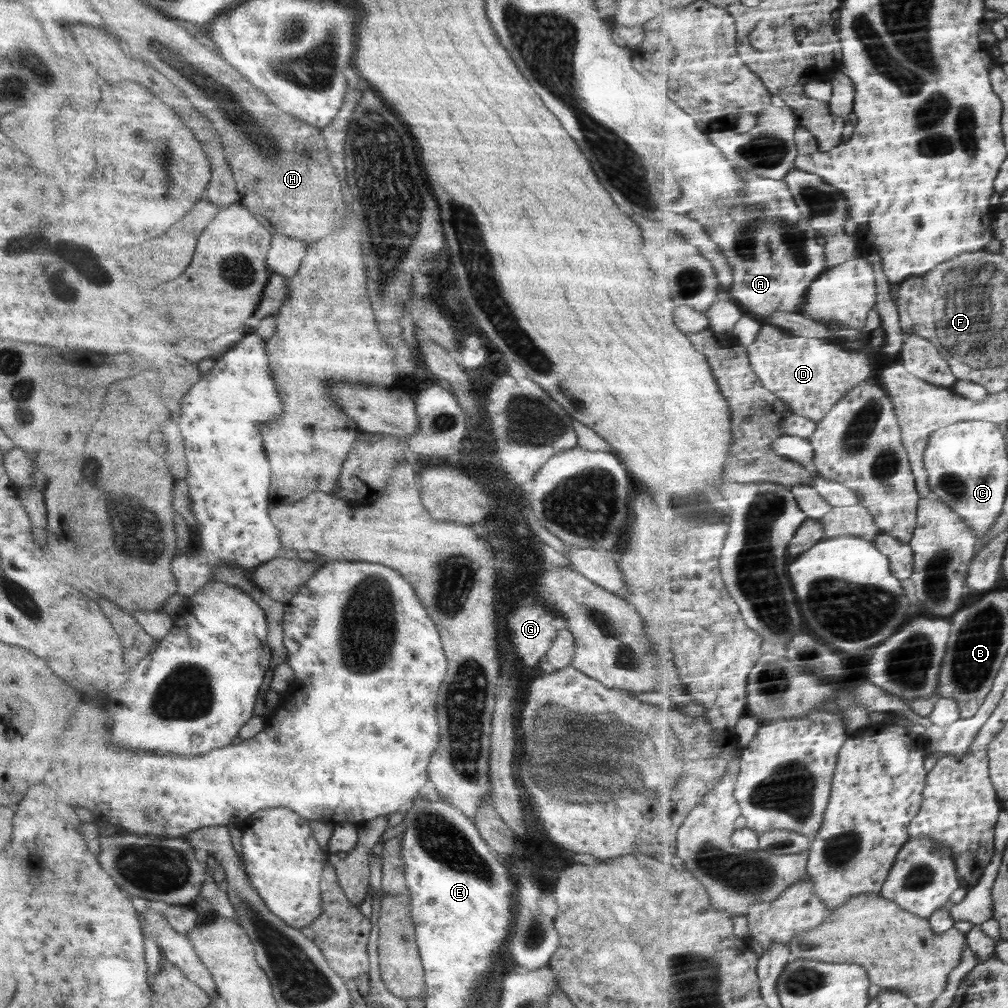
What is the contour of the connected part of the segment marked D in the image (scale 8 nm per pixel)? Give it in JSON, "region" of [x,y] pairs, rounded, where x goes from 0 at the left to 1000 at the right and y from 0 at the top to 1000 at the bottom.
{"region":[[[758,320],[752,337],[744,342],[744,357],[753,376],[764,387],[768,388],[790,411],[805,415],[810,419],[816,418],[821,410],[852,381],[871,376],[872,367],[869,353],[863,349],[838,346],[829,340],[821,340],[814,335],[800,335],[799,332],[788,331],[765,320]]]}

